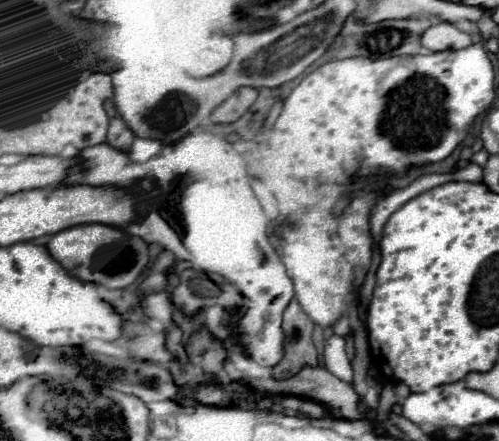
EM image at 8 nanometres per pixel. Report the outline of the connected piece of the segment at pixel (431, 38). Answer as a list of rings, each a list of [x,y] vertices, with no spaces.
[[[437,23],[423,33],[421,43],[431,51],[445,51],[445,49],[469,47],[473,41],[469,33],[457,29],[453,23]]]

